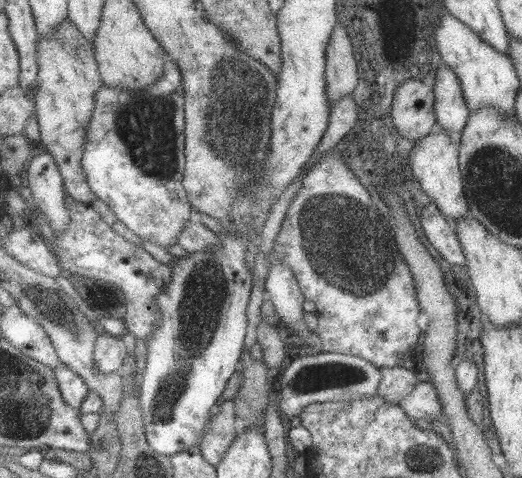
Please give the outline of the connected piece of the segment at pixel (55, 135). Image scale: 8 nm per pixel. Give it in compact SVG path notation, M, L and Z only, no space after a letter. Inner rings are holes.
M69 19L51 35L41 37L39 55L41 84L36 100L42 143L61 165L69 195L85 204L94 203L98 194L90 185L83 161L89 143L89 125L97 111L99 93L106 84L96 57L97 51L82 30Z

